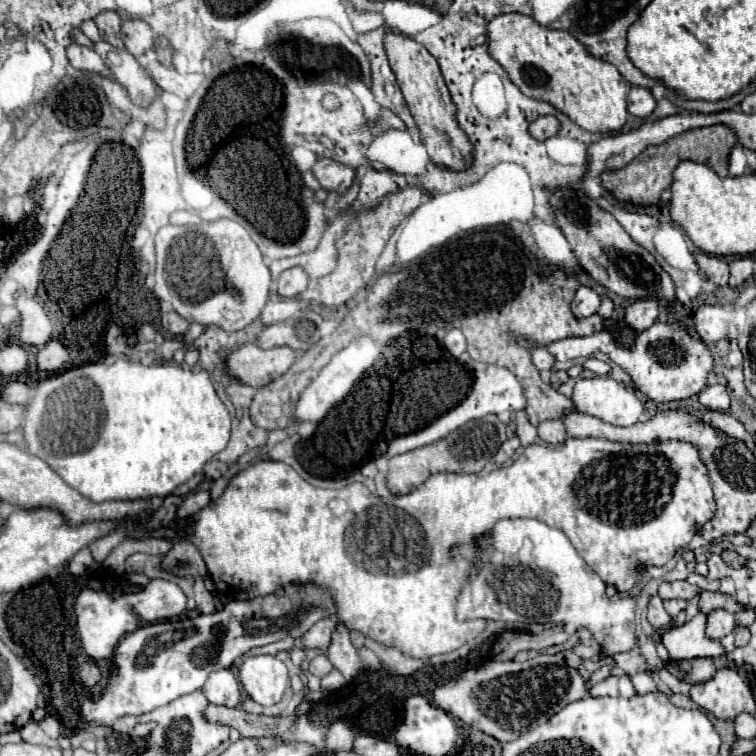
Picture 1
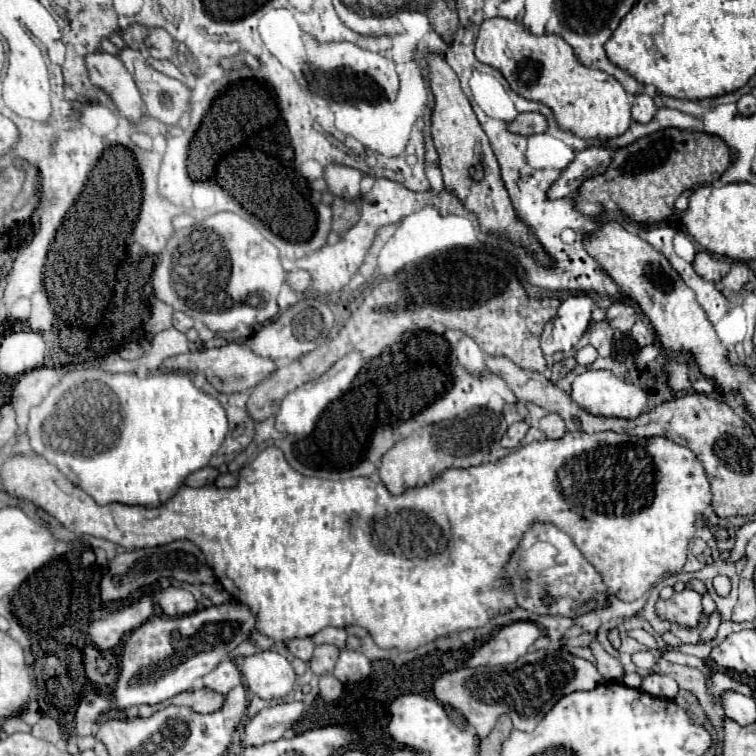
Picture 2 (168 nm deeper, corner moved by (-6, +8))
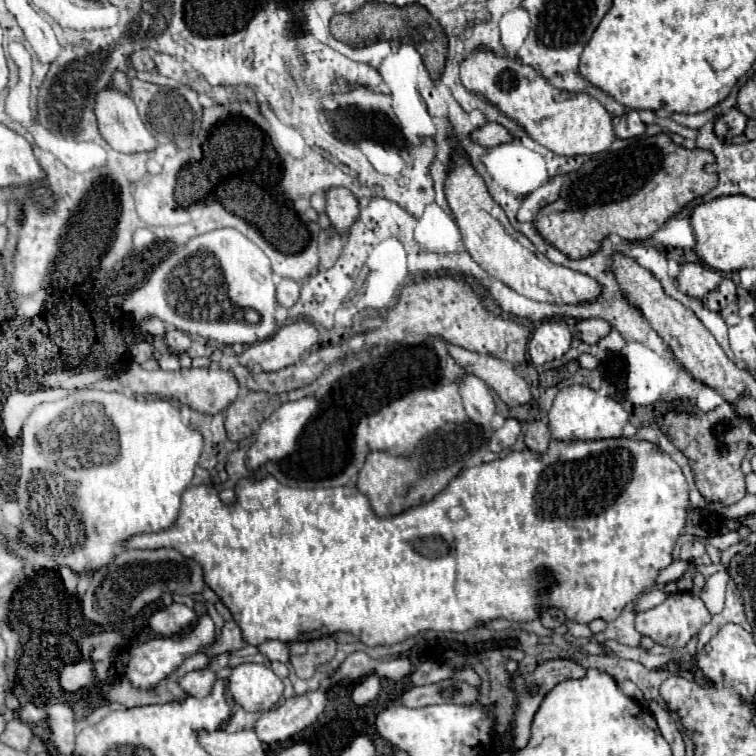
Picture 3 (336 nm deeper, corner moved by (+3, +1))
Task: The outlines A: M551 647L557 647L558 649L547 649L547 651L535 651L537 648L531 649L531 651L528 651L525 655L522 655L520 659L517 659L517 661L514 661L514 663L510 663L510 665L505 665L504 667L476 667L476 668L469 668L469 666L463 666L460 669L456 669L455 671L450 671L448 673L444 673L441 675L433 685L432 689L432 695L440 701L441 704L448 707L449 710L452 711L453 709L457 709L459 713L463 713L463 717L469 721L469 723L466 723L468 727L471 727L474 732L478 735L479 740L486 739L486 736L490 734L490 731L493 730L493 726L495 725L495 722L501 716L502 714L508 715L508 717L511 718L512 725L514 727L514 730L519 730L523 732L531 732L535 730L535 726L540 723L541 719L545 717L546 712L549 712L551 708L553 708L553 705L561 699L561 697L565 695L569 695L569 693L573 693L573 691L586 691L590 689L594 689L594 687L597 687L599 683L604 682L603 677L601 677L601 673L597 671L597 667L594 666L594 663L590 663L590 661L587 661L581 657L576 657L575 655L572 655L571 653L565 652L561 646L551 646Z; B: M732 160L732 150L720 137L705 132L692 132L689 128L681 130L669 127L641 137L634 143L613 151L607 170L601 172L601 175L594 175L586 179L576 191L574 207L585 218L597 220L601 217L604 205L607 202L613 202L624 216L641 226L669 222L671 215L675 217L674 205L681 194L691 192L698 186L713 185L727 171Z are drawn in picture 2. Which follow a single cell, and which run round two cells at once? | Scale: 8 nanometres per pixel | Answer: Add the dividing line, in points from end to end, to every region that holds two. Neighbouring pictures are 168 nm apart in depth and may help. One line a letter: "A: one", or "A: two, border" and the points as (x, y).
A: one
B: one

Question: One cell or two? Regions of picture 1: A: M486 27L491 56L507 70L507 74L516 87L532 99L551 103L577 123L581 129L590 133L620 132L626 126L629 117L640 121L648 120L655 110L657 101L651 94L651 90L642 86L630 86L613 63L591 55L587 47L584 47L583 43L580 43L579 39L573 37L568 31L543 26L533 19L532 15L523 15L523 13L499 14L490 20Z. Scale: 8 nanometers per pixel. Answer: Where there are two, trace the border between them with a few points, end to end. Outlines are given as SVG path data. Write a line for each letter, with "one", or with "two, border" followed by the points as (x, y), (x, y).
A: two, border (630, 86), (625, 98), (629, 116)

